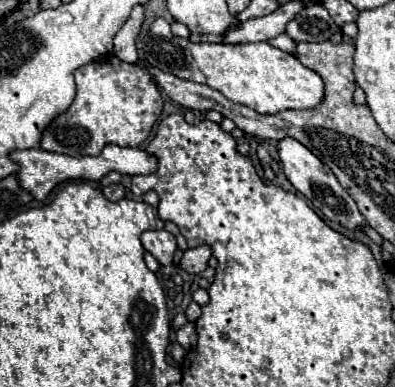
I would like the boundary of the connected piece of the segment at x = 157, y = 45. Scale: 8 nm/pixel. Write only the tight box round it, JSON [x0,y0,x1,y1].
[143,17,323,115]

